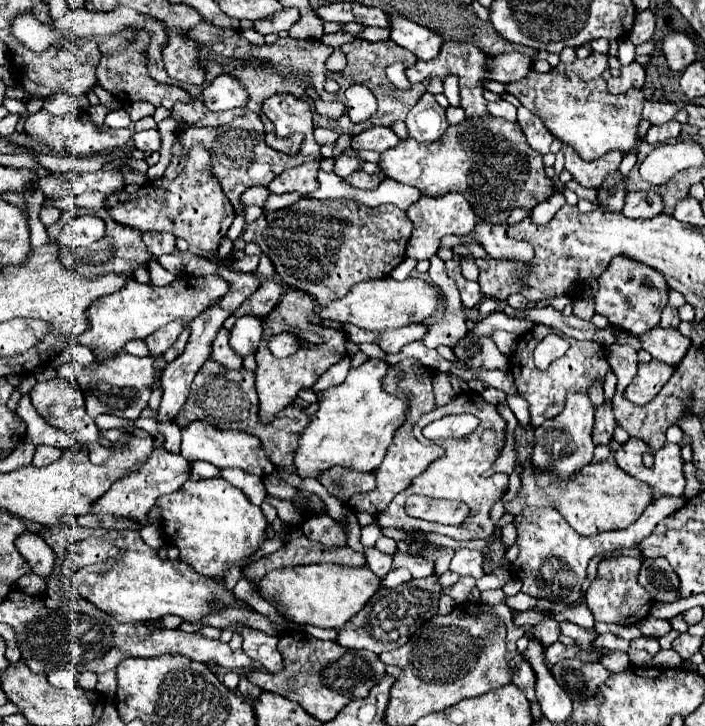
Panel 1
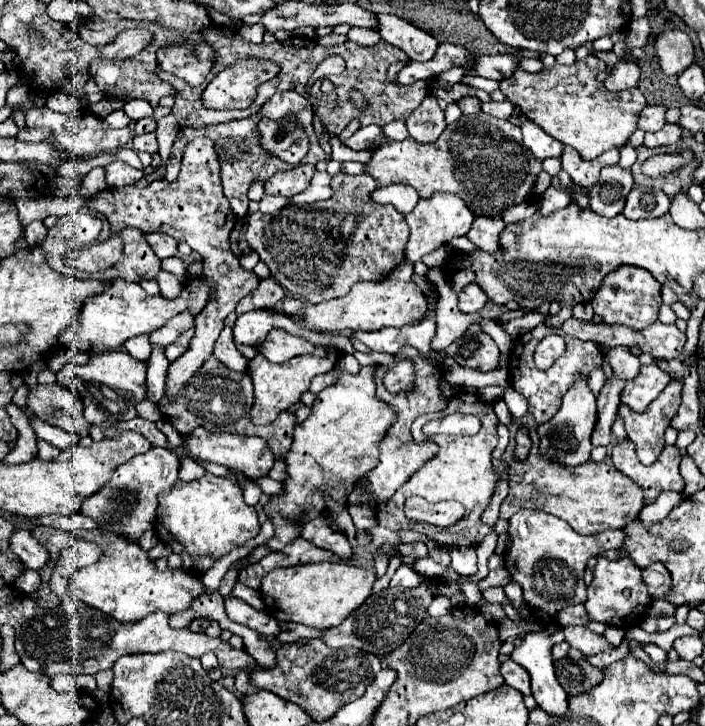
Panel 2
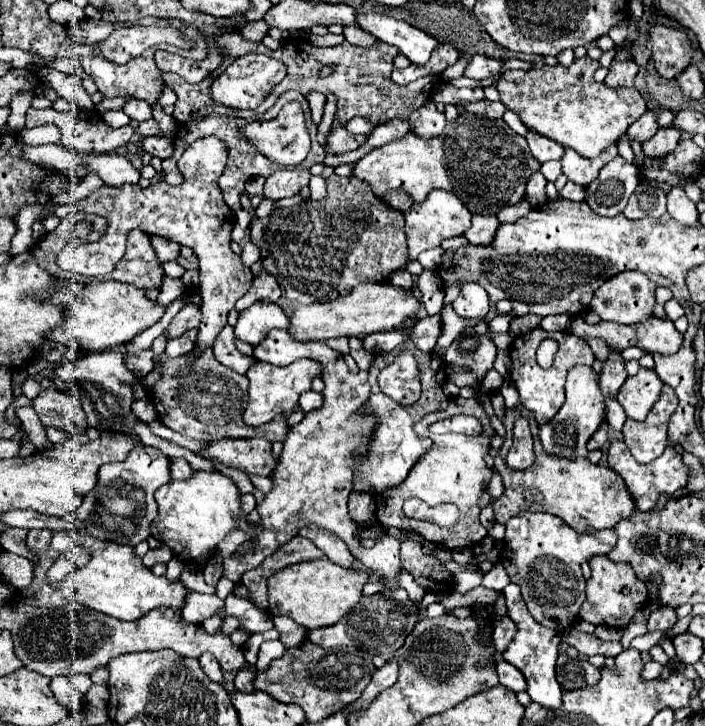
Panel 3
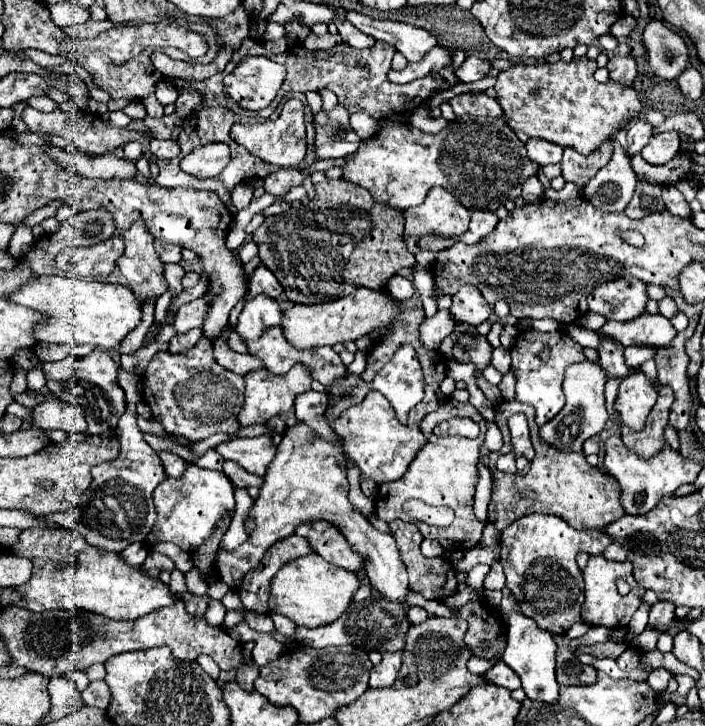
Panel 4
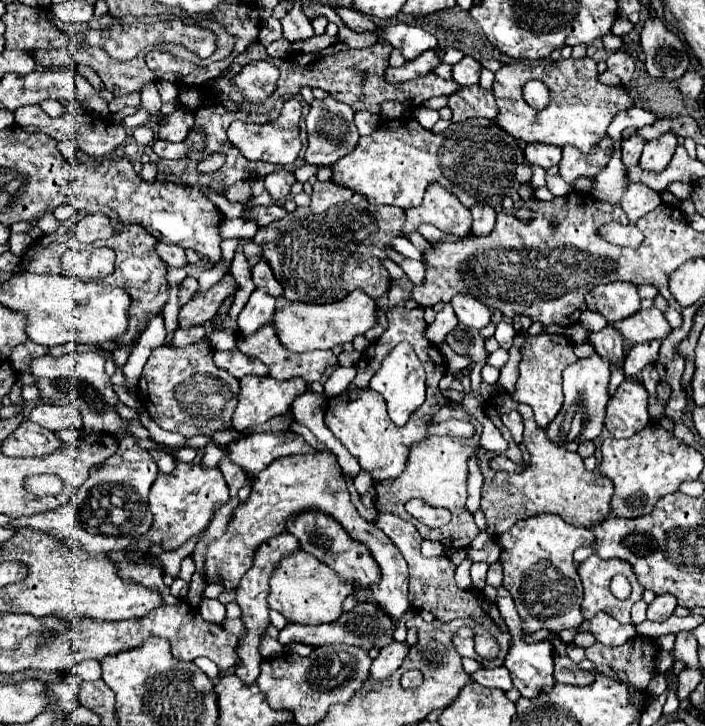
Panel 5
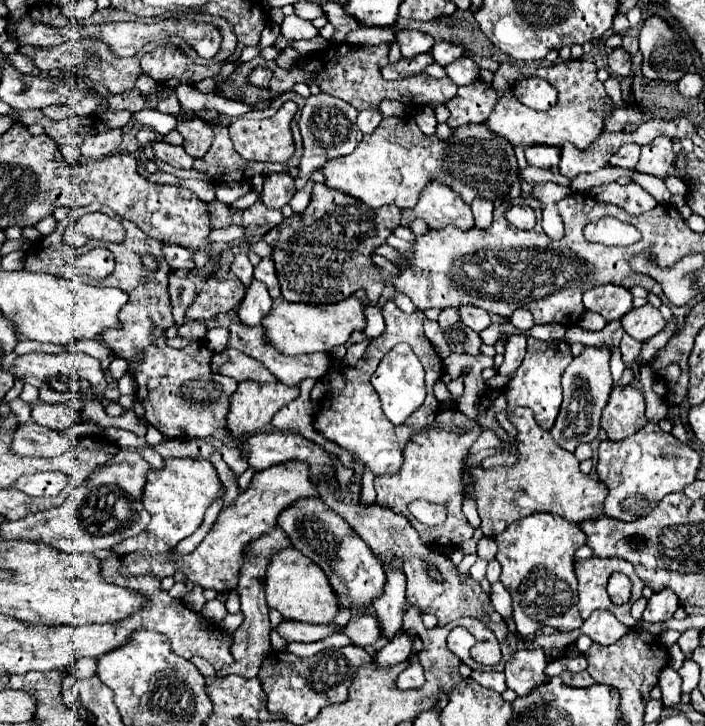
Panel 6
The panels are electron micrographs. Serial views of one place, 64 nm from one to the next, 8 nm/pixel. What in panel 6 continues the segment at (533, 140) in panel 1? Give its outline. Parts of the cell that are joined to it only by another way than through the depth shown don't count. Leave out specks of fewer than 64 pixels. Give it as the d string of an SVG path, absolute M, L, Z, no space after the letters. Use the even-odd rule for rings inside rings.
M528 146L526 148L526 160L530 166L536 168L554 168L560 162L560 148L548 148L548 146Z

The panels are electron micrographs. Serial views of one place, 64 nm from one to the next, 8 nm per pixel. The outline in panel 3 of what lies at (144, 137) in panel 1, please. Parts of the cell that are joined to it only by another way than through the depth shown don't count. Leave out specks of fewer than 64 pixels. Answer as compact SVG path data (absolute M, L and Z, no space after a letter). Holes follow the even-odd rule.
M146 136L140 140L140 150L152 154L152 156L160 156L160 158L168 158L170 156L170 144L168 140L160 138L160 136Z

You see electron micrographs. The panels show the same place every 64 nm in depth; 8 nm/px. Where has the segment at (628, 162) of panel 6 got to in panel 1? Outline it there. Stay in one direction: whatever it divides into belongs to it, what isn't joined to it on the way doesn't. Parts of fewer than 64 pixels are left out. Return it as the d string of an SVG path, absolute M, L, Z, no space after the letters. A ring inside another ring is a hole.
M644 100L642 118L650 120L650 124L664 124L672 120L684 106L672 104L672 102L658 102L658 100Z

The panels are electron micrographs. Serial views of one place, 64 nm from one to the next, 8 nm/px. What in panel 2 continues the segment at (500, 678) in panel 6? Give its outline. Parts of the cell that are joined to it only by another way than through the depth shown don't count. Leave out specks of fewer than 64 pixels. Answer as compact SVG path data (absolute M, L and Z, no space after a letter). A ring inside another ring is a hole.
M504 660L500 672L502 672L502 676L504 676L504 680L506 680L508 686L516 688L516 690L522 692L524 696L530 696L530 694L532 694L528 672L526 672L520 664L514 664L514 660Z

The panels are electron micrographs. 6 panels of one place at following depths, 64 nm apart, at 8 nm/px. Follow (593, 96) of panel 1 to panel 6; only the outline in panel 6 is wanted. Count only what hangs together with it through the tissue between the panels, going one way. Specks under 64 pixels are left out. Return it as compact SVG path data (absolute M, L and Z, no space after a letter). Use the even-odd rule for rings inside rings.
M566 60L556 66L548 68L524 68L522 64L510 64L502 62L500 68L494 72L492 86L498 92L498 102L492 112L492 116L484 122L492 132L504 136L514 146L532 146L532 144L546 144L546 146L562 146L564 142L574 144L576 148L584 150L588 148L602 132L604 132L604 120L616 110L616 102L606 94L604 84L596 78L596 66L588 60ZM524 78L544 78L558 90L558 102L554 108L546 112L536 112L528 106L524 106L514 96L516 82Z

